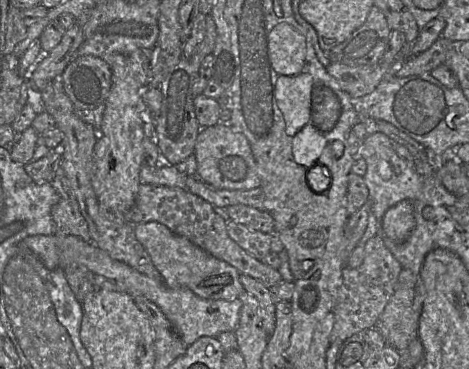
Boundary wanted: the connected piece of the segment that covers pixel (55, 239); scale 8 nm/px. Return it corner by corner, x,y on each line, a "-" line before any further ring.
56,234
34,235
26,237
24,245
50,270
57,268
63,270
71,264
83,264
96,289
122,292
132,297
145,297
160,308
186,346
191,345
203,336
217,337
223,332
234,332
239,323
242,303
238,298
233,300
203,299
188,288
169,287
164,282
154,280
127,264
112,259
94,243
85,242
80,237

